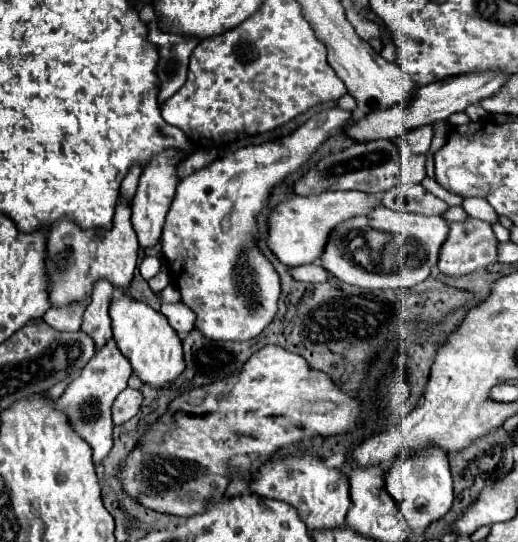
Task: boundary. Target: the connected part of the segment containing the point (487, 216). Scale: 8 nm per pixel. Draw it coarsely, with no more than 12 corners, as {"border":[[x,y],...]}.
{"border":[[466,198],[462,208],[488,224],[498,222],[496,210],[484,198]]}

